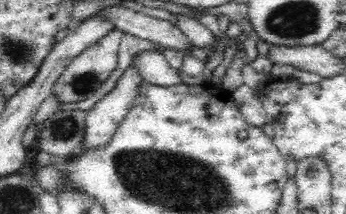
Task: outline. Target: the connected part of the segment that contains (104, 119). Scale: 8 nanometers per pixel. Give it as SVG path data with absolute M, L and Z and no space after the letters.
M131 63L126 71L122 73L120 79L118 79L116 86L96 102L88 112L86 112L80 151L78 151L78 153L68 155L66 157L68 162L73 162L88 150L97 150L110 143L114 133L117 132L118 126L122 125L122 121L125 121L128 113L130 113L130 109L136 105L136 98L138 97L140 87L144 85L144 82L144 78L140 76L138 68L136 68L136 66L132 66Z

